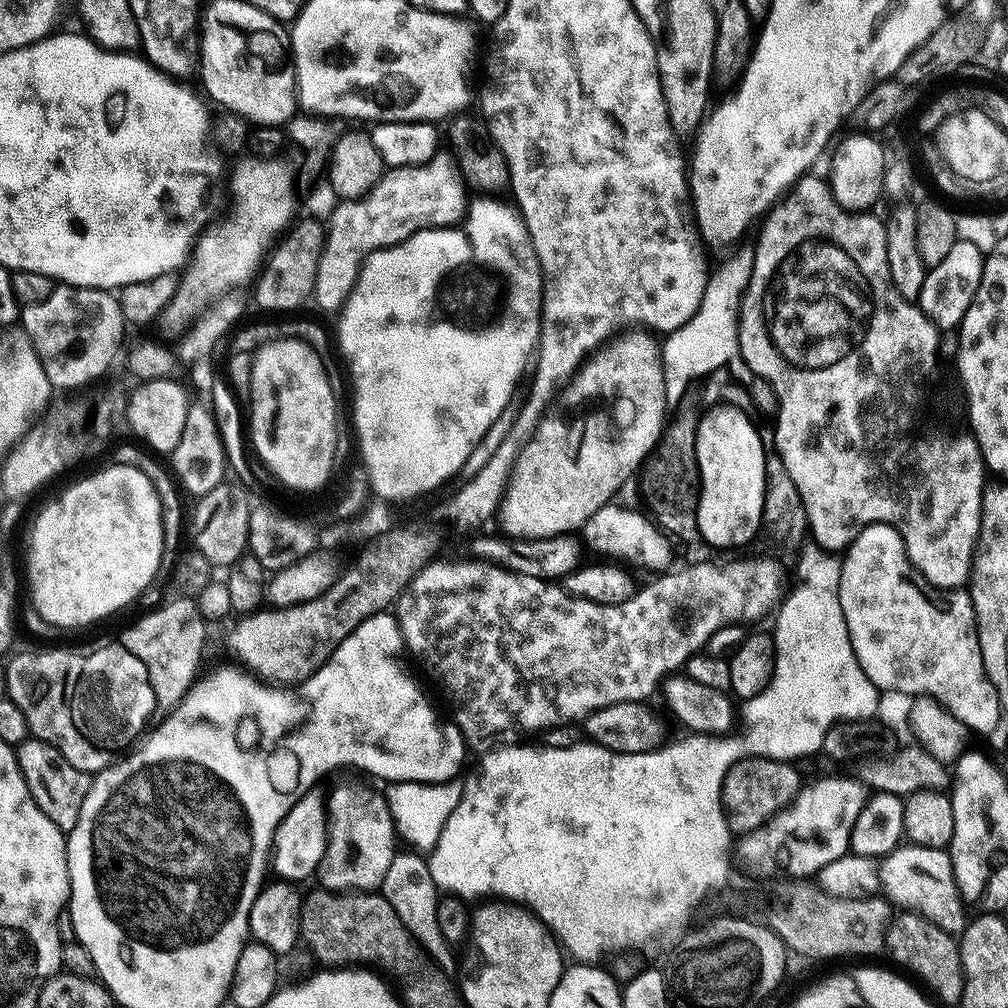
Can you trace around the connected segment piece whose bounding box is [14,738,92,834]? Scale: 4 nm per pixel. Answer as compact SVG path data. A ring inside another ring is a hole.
M29 738L15 745L16 761L20 767L22 778L42 814L54 822L65 834L74 830L78 822L78 814L82 814L82 802L92 785L92 776L78 770L78 766L70 766L66 758L52 744L45 740Z

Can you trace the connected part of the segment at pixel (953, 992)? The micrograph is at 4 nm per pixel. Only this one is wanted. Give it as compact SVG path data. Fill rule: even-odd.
M901 911L888 928L886 952L901 964L899 967L905 973L913 972L908 974L915 977L937 1001L940 999L944 1004L956 1004L959 1000L965 999L960 945L953 933L938 930L938 926L934 926L914 912Z

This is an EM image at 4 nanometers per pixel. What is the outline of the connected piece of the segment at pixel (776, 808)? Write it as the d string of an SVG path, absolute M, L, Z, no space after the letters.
M750 756L730 766L720 791L720 806L724 809L729 833L743 834L762 827L799 794L802 779L792 768L795 767L791 763L771 760L765 756Z

